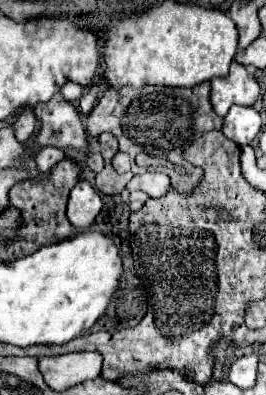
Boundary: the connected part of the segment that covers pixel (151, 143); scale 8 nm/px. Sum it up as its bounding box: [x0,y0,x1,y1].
[86,82,222,164]

